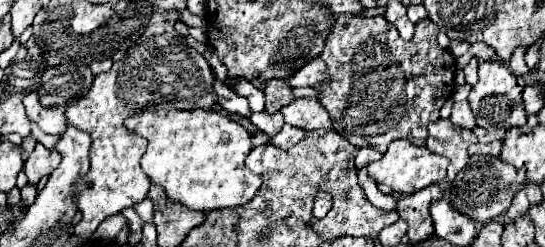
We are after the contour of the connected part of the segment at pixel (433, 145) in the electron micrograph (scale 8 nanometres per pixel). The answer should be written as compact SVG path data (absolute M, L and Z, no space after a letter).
M437 120L429 124L427 130L429 136L425 148L435 154L447 156L453 162L453 178L455 178L455 174L467 164L467 148L479 142L477 136L467 128L451 124L451 120Z

